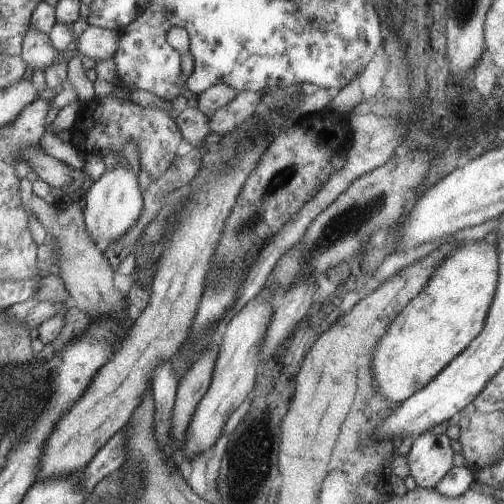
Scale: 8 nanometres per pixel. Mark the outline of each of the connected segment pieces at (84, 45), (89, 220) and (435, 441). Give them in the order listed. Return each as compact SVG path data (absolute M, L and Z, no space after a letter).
M88 25L78 36L75 44L82 56L94 58L97 62L112 58L119 47L119 33L104 27Z
M117 157L119 166L111 172L106 171L102 177L88 183L86 198L84 198L84 226L90 240L103 238L110 244L126 234L140 214L142 214L142 193L138 189L138 180L131 166L122 157Z
M422 433L416 436L405 456L410 475L418 487L435 487L454 466L451 438L444 434Z

